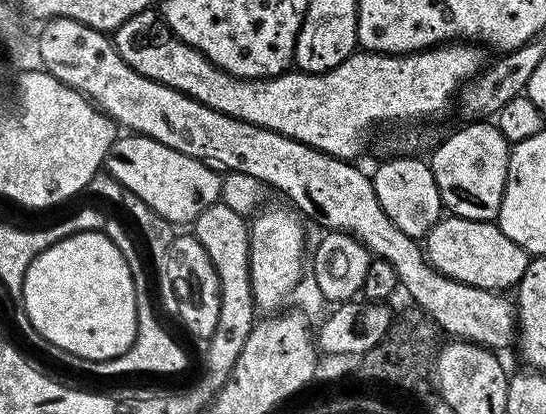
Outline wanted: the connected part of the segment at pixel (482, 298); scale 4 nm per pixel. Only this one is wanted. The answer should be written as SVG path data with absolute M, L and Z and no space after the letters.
M65 17L51 18L43 25L36 40L38 58L45 72L79 91L113 122L205 165L250 175L258 179L261 186L285 193L293 201L291 204L321 230L351 233L368 248L373 258L383 259L394 267L402 289L443 332L445 329L449 333L449 338L472 341L493 351L501 351L517 340L518 318L513 298L495 289L455 281L437 271L429 263L421 242L390 223L390 215L382 211L382 203L378 203L378 195L374 195L371 176L364 174L356 163L331 157L254 123L234 119L143 76L120 57L113 40L103 30Z

